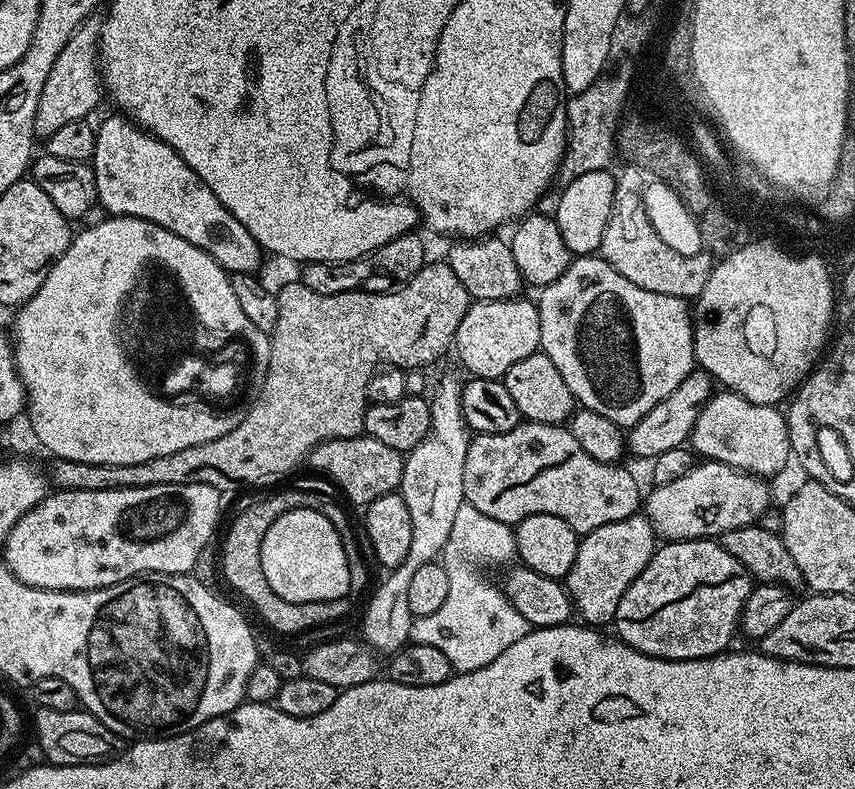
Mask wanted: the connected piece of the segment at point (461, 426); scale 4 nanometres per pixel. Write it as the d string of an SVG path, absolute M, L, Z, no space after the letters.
M444 380L437 386L436 393L430 396L430 430L426 438L403 457L404 469L398 491L406 502L406 510L410 510L410 550L406 550L404 561L391 569L385 575L388 577L373 590L360 624L359 635L364 644L380 654L394 653L409 643L414 619L409 605L410 582L420 567L433 563L443 553L450 529L454 527L454 517L466 503L464 471L470 429L462 414L461 389L461 385L452 380Z

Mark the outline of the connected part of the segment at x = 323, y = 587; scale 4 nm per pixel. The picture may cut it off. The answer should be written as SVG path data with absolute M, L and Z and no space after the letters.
M315 507L295 508L279 516L266 530L262 538L262 574L266 574L266 582L270 582L270 590L278 594L278 598L286 598L286 602L305 604L306 602L326 602L327 600L343 600L352 588L352 568L348 565L348 552L344 549L344 540L340 532Z

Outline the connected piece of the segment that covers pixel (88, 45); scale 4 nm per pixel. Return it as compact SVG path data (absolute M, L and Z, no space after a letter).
M90 18L73 32L70 42L58 54L58 62L54 62L54 70L50 70L50 78L46 78L46 86L42 86L42 98L38 98L36 117L32 123L35 135L46 138L54 134L54 130L66 126L66 122L74 122L91 117L91 112L100 104L102 96L102 72L98 67L98 51L101 23Z

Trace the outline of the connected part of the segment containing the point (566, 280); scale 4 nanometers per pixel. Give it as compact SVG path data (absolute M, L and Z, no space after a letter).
M596 254L576 256L559 278L543 285L541 292L544 293L541 294L540 300L538 299L540 348L548 355L550 362L554 362L554 366L558 366L558 374L562 374L562 378L566 378L566 386L570 386L577 405L602 414L615 424L631 426L637 424L646 414L650 414L650 410L654 410L654 406L658 406L658 402L662 402L662 398L666 398L666 394L678 390L678 386L682 386L684 379L694 371L696 364L696 351L692 337L694 316L690 311L689 301L674 298L670 294L654 294L654 290L642 290L642 286L634 286L634 282L630 282L630 278L622 278L622 274L618 274L618 270L614 270L614 266L610 266Z

